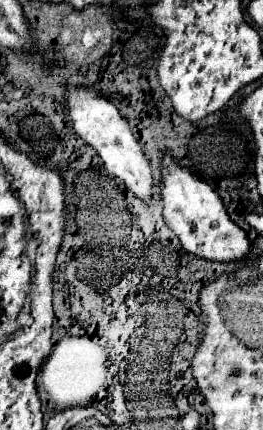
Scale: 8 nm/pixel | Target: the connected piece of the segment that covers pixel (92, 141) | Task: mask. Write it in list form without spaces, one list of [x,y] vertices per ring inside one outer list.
[[[86,88],[68,90],[66,106],[70,108],[74,132],[100,154],[104,168],[112,176],[116,176],[120,182],[124,182],[126,188],[130,192],[134,192],[142,204],[148,206],[152,202],[152,188],[154,188],[150,160],[146,158],[142,144],[134,138],[128,122],[120,116],[118,108],[112,102],[108,102],[106,98],[102,98],[98,92],[86,90]]]

